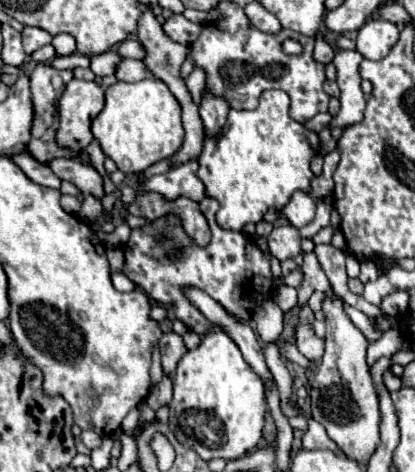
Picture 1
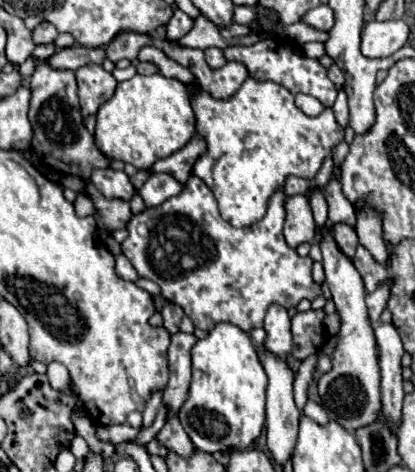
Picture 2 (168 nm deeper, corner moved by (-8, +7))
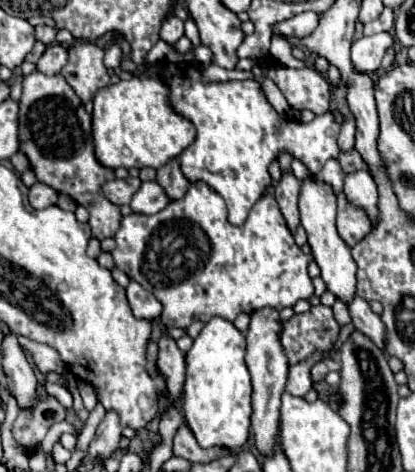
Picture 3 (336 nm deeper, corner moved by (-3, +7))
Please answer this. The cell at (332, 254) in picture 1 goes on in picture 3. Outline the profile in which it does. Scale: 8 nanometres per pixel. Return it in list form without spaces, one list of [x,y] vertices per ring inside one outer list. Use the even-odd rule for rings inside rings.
[[[339,193],[337,231],[339,231],[341,239],[343,239],[349,247],[353,247],[353,245],[359,243],[371,229],[373,229],[373,221],[369,219],[369,215],[367,215],[361,207],[355,207],[353,203],[349,203],[349,199],[345,197],[345,193]]]

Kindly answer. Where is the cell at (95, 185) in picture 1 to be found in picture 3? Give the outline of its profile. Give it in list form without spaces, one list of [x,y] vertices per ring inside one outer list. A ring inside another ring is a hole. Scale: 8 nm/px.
[[[133,177],[113,179],[103,185],[103,193],[115,205],[129,205],[131,197],[137,193],[139,187],[141,187],[141,179],[133,179]]]

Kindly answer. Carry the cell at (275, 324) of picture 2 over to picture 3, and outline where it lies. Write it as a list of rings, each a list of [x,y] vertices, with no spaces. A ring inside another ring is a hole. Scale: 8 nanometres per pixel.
[[[265,307],[259,309],[251,315],[249,329],[245,333],[247,337],[247,367],[251,371],[251,381],[253,381],[253,415],[251,415],[251,433],[255,437],[255,445],[259,453],[273,455],[273,449],[277,447],[277,433],[279,433],[279,405],[281,405],[281,395],[285,391],[287,383],[287,357],[279,341],[281,333],[281,321],[279,321],[279,311]]]

